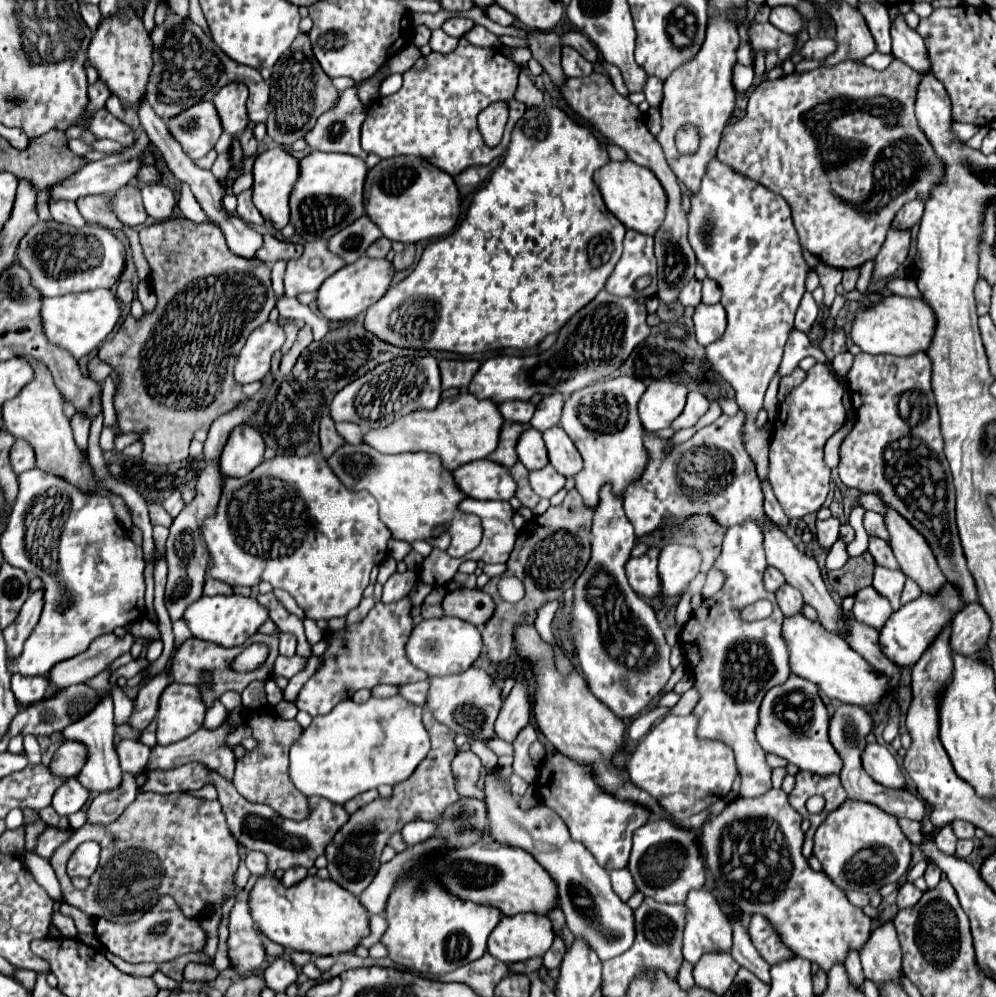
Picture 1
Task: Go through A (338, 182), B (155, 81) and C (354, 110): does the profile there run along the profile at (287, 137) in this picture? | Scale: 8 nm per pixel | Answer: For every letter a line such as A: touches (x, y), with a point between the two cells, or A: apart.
A: apart
B: touches (268, 102)
C: touches (321, 114)

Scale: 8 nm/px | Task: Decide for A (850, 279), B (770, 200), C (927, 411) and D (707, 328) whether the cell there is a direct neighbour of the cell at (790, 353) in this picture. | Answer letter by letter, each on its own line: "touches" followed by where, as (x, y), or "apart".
A: apart
B: touches (784, 347)
C: touches (849, 386)
D: apart

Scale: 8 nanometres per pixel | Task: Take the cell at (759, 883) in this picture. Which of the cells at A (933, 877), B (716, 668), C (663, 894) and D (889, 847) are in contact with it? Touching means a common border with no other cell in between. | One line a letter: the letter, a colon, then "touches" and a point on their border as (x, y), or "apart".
A: apart
B: touches (757, 796)
C: touches (703, 856)
D: touches (832, 881)

